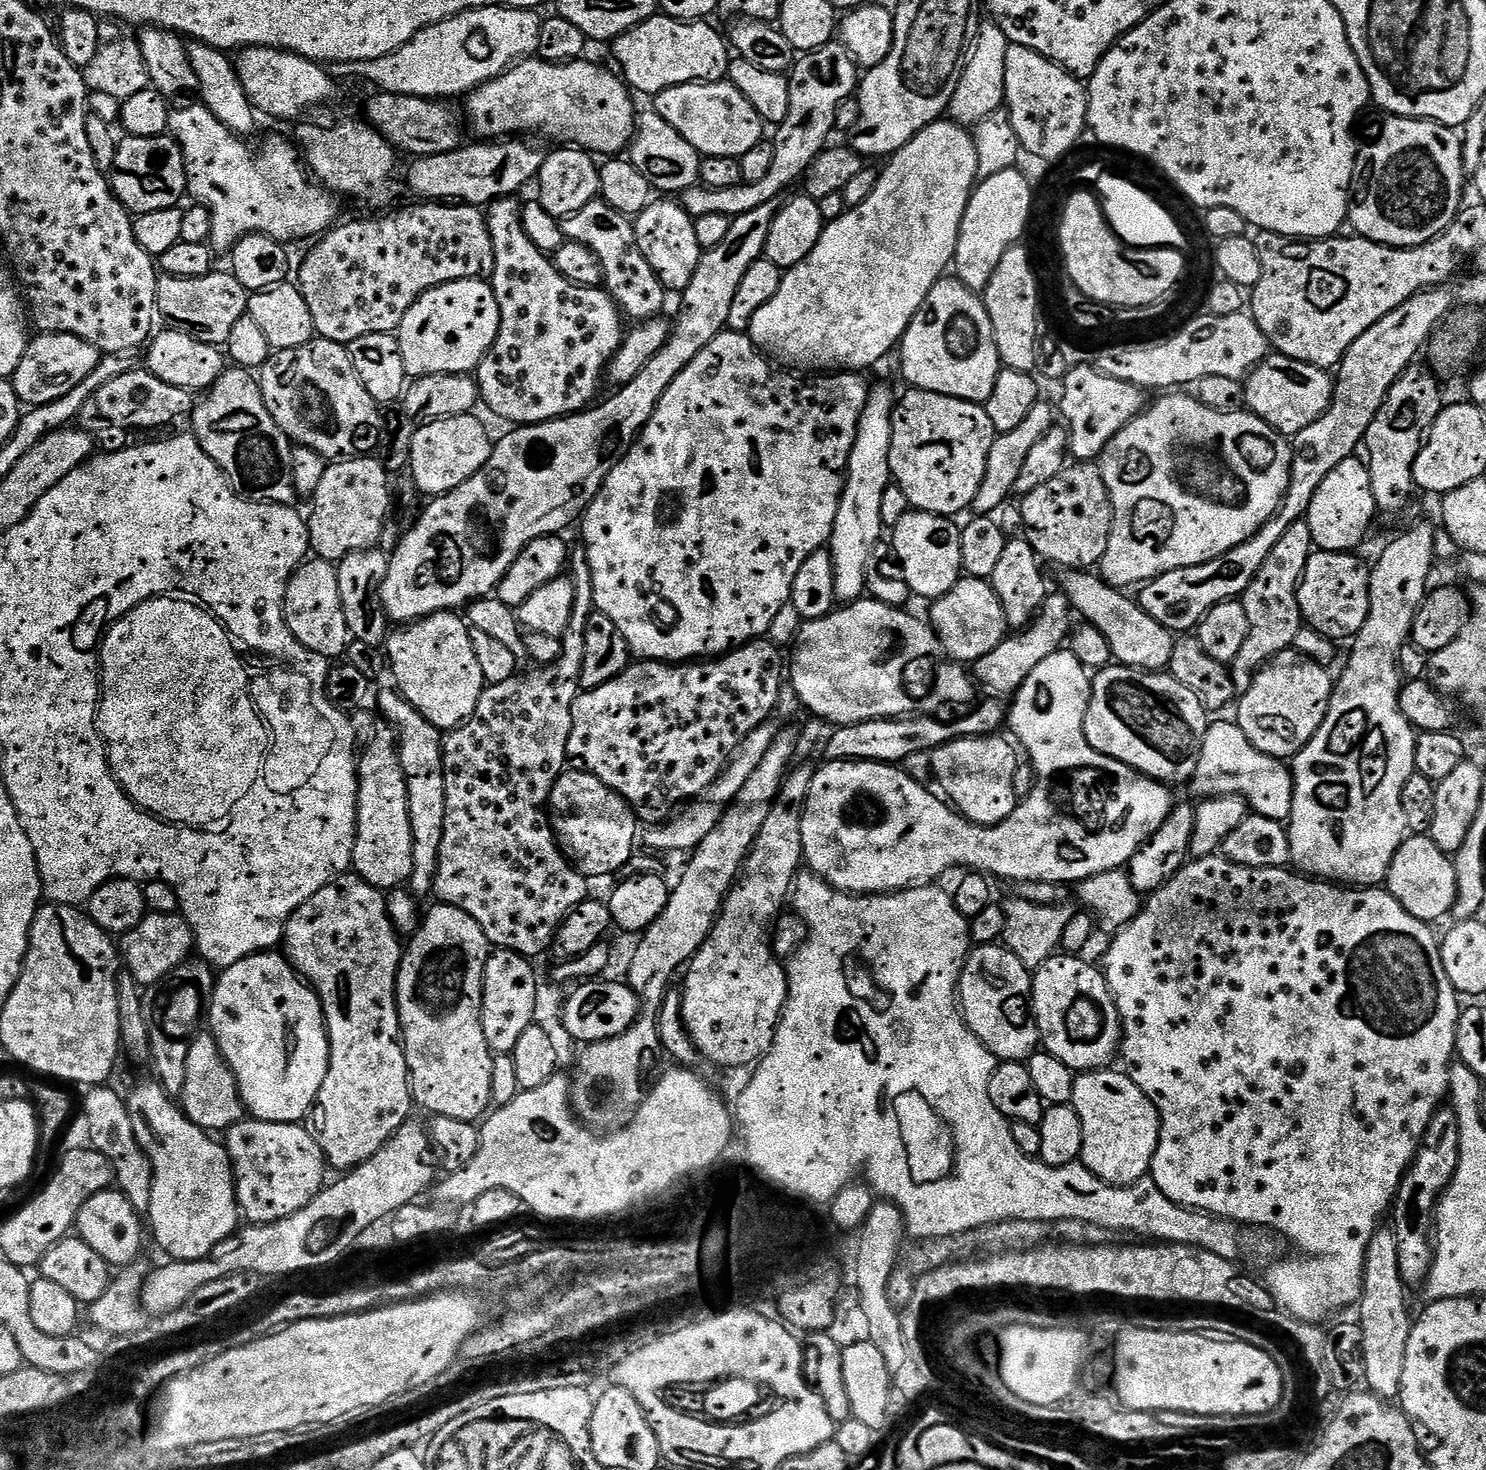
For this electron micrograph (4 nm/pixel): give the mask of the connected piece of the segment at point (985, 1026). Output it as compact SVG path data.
M1003 943L973 947L960 975L958 1003L969 1030L990 1049L997 1061L1027 1061L1041 1047L1033 1016L1033 973Z

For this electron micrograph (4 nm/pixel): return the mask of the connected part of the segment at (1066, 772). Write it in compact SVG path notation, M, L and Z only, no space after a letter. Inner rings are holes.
M1061 650L1059 652L1055 652L1054 654L1050 654L1050 658L1046 658L1043 662L1038 662L1038 666L1034 666L1034 670L1030 674L1030 678L1026 678L1026 682L1022 682L1022 686L1014 693L1010 700L1010 728L1012 724L1012 732L1014 735L1020 739L1019 747L1023 749L1025 748L1028 751L1027 759L1030 761L1032 766L1032 771L1036 773L1036 786L1030 790L1030 794L1028 796L1023 797L1017 803L1016 808L1010 815L1007 816L1002 822L998 822L997 824L993 824L991 826L985 826L982 824L974 824L971 820L964 819L963 816L960 815L959 812L956 811L955 807L951 803L945 802L935 791L927 792L929 789L925 787L925 785L918 783L914 778L910 778L907 774L904 773L903 767L893 766L890 764L875 764L874 762L870 762L869 760L834 760L828 763L825 763L822 766L816 768L816 777L812 779L812 785L810 786L810 794L808 795L808 801L806 802L806 806L804 807L804 817L802 818L802 846L804 847L804 858L807 864L807 867L811 869L811 871L815 872L816 875L821 876L822 879L825 880L826 883L831 886L831 888L836 888L840 892L850 892L857 896L883 896L889 892L903 892L905 888L911 888L913 886L928 886L933 882L939 881L936 880L939 878L943 872L948 872L951 868L964 868L960 870L971 870L973 872L978 872L981 874L987 874L989 877L995 878L997 881L1000 880L1016 880L1015 883L1017 885L1021 884L1029 884L1030 882L1050 882L1051 884L1067 884L1069 886L1079 885L1081 880L1085 880L1086 878L1090 878L1091 876L1097 876L1098 874L1102 874L1103 872L1114 872L1120 869L1123 869L1125 865L1127 865L1128 861L1132 859L1132 855L1136 853L1137 850L1141 848L1144 843L1152 837L1152 835L1158 830L1158 826L1162 826L1162 822L1166 822L1166 818L1173 810L1174 807L1174 799L1172 800L1172 796L1170 793L1169 785L1162 784L1158 780L1152 780L1148 776L1143 776L1140 772L1135 772L1130 766L1126 766L1122 762L1118 762L1114 758L1110 758L1109 756L1103 756L1101 752L1098 750L1094 750L1094 746L1090 746L1090 742L1086 742L1086 734L1084 733L1084 712L1088 709L1088 703L1090 702L1090 694L1092 693L1092 676L1090 675L1089 669L1084 667L1082 662L1078 662L1078 658L1074 655L1074 653L1070 650Z

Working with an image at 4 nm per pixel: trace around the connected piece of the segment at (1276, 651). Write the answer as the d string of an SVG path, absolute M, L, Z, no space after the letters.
M1307 519L1294 522L1294 526L1290 526L1290 530L1286 530L1286 534L1274 545L1274 550L1270 550L1266 562L1262 562L1262 570L1254 574L1254 582L1246 586L1242 603L1246 610L1248 633L1246 642L1242 642L1238 658L1234 658L1230 665L1237 693L1243 694L1246 690L1250 690L1254 678L1264 669L1265 664L1293 647L1302 627L1296 595L1306 570L1306 562L1313 551L1314 545Z

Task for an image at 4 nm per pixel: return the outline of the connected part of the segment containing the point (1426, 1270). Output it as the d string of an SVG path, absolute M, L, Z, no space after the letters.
M1441 1107L1430 1122L1420 1149L1412 1159L1412 1165L1405 1172L1390 1209L1390 1224L1398 1238L1398 1270L1405 1285L1423 1285L1428 1277L1433 1275L1434 1265L1438 1260L1434 1247L1436 1207L1439 1206L1440 1197L1444 1195L1458 1170L1461 1146L1462 1130L1455 1108Z

